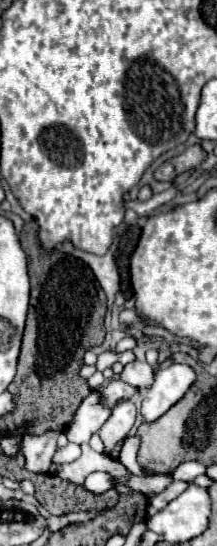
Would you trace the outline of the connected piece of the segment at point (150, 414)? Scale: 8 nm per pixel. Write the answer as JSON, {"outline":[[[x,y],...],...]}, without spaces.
{"outline":[[[173,363],[157,373],[157,379],[151,389],[143,393],[143,407],[141,415],[145,423],[151,423],[159,419],[163,413],[167,413],[193,385],[195,371],[189,365]]]}

